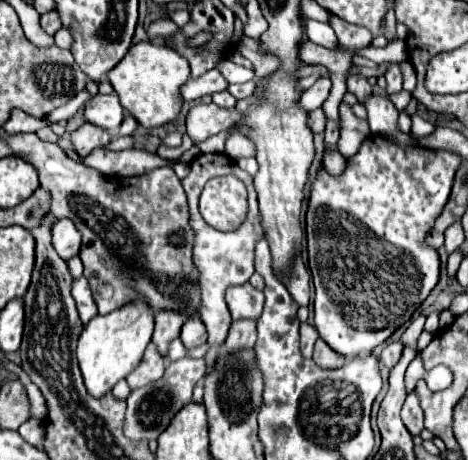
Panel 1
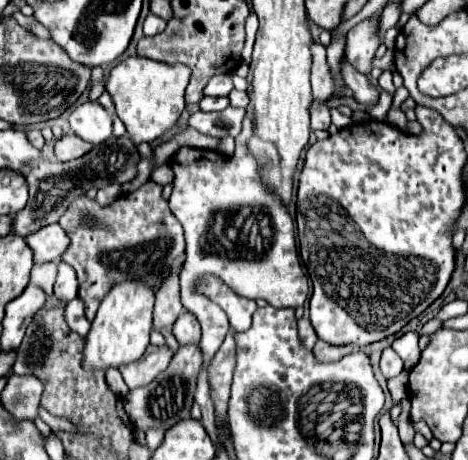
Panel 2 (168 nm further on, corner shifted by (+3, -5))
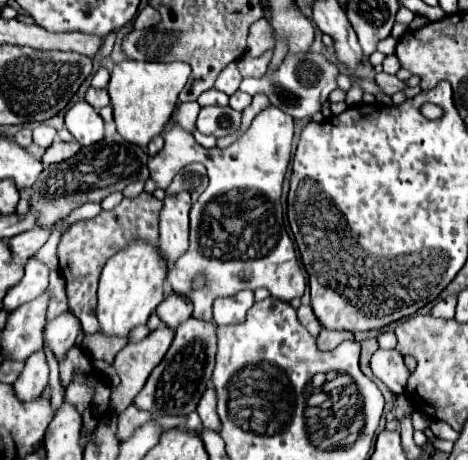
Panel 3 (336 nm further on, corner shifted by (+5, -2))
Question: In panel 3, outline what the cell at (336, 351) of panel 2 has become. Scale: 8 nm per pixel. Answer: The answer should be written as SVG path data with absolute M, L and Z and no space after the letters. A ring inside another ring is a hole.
M323 328L321 334L317 336L317 346L321 350L333 350L337 344L341 344L343 340L351 340L353 338L353 332L347 332L347 330L327 330Z

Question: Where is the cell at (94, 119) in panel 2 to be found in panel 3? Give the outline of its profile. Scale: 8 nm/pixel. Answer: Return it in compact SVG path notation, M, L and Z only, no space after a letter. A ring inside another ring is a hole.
M85 100L77 102L65 114L65 126L73 134L73 138L83 146L103 140L103 118Z

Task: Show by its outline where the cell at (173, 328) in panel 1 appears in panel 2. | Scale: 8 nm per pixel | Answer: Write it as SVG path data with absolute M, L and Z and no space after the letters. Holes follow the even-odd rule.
M181 265L173 267L171 275L167 277L167 283L157 291L155 297L155 313L153 313L153 327L163 329L163 327L173 327L175 319L185 313L185 307L179 297L179 269Z

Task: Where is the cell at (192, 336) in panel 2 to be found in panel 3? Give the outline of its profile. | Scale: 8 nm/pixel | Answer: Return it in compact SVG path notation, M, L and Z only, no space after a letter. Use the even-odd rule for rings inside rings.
M173 292L157 306L157 314L169 328L177 328L181 320L187 320L193 314L193 304L189 298Z

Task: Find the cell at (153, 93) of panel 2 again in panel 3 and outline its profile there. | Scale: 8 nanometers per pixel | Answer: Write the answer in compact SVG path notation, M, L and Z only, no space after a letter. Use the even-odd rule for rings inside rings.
M123 60L113 68L107 92L111 96L117 132L123 136L125 142L145 148L157 134L163 132L163 126L171 118L177 104L177 96L183 90L189 74L191 68L185 62L163 64Z

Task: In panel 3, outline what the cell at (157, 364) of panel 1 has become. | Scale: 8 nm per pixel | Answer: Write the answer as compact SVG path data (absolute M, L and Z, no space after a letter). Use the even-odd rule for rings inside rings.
M161 324L157 330L149 332L141 342L129 342L129 344L115 356L113 366L115 366L115 370L117 370L119 378L121 378L121 384L119 384L117 388L111 388L111 400L109 400L111 410L123 412L123 410L133 402L133 398L137 396L137 392L143 388L149 372L163 360L163 356L165 356L165 352L169 350L169 344L171 344L171 342L173 342L173 330L167 328L165 324Z

